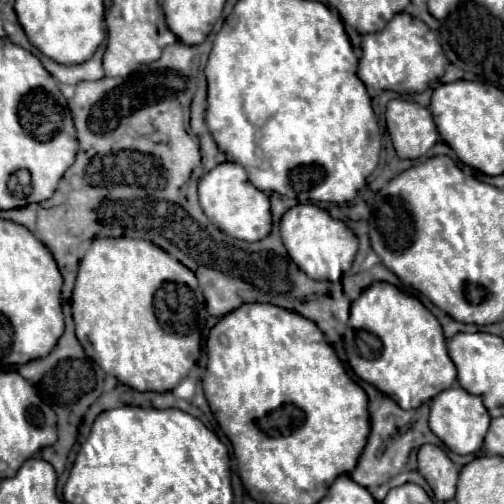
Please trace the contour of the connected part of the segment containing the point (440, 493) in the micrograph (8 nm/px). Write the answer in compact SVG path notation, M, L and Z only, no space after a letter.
M425 444L425 446L419 448L417 460L419 460L417 470L421 472L421 476L431 486L433 496L437 500L451 500L455 496L459 470L449 460L449 456L439 446Z

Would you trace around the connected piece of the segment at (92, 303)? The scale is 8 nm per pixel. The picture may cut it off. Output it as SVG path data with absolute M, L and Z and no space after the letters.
M97 238L91 248L87 250L85 258L79 264L79 274L75 280L75 288L73 288L71 296L72 318L75 320L75 336L81 342L81 346L85 348L85 354L99 362L99 366L103 366L103 370L111 376L115 376L121 384L127 384L139 392L169 392L173 390L187 374L189 370L195 366L199 354L201 354L201 334L199 334L199 326L197 326L197 312L203 306L203 296L201 290L197 286L197 278L195 274L185 268L181 262L175 262L175 258L171 258L171 254L167 254L165 250L159 250L159 246L155 246L153 242L147 240L135 240L135 238Z

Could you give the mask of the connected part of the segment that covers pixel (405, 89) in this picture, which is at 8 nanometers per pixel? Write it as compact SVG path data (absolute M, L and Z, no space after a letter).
M407 12L395 14L395 18L381 32L365 34L361 50L363 58L359 62L357 74L365 86L375 90L393 90L399 94L425 92L429 84L441 76L443 50L439 48L437 38L425 22Z

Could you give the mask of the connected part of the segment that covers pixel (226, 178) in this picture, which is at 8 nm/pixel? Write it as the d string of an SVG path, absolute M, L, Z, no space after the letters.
M223 162L209 170L199 182L199 202L203 206L205 216L219 226L225 234L245 240L257 242L271 232L271 210L269 210L269 196L257 190L249 180L243 166L235 162Z

